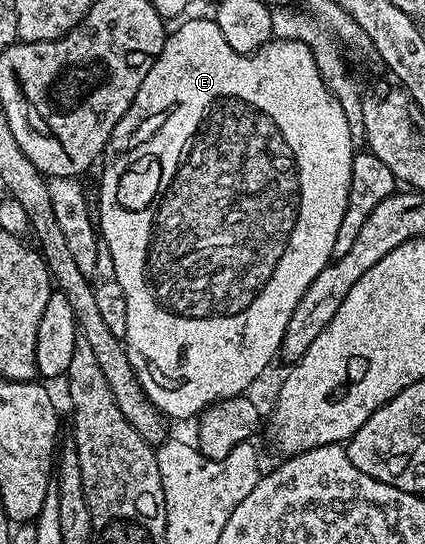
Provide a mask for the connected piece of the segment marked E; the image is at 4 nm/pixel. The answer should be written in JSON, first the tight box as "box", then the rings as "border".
{"box":[96,19,356,421],"border":[[[213,19],[207,21],[183,20],[178,30],[171,32],[166,38],[164,47],[152,63],[152,71],[144,75],[144,83],[140,83],[140,91],[136,91],[136,99],[128,111],[124,111],[124,119],[116,123],[116,127],[110,136],[110,142],[106,145],[104,162],[106,166],[102,169],[102,186],[98,189],[98,205],[96,201],[96,225],[100,230],[101,240],[108,247],[112,255],[112,263],[116,267],[116,279],[120,279],[120,287],[124,287],[124,295],[128,303],[128,331],[124,338],[126,354],[132,363],[132,367],[138,376],[138,382],[142,384],[143,391],[148,395],[152,404],[167,418],[182,421],[185,417],[197,418],[210,405],[217,401],[223,401],[229,397],[241,397],[247,392],[246,388],[273,363],[274,357],[279,356],[284,339],[284,331],[288,327],[288,319],[292,319],[292,311],[296,311],[296,303],[300,303],[300,295],[308,291],[308,283],[324,271],[334,257],[334,244],[336,243],[336,231],[340,231],[340,223],[344,219],[344,211],[348,207],[348,195],[350,194],[350,180],[352,179],[352,159],[356,152],[356,146],[352,143],[352,135],[348,131],[348,115],[344,115],[344,107],[328,91],[324,79],[318,70],[318,64],[314,53],[302,41],[283,41],[272,39],[262,48],[252,54],[237,53],[228,47],[228,39],[224,39],[224,31],[220,31],[218,22]]]}

